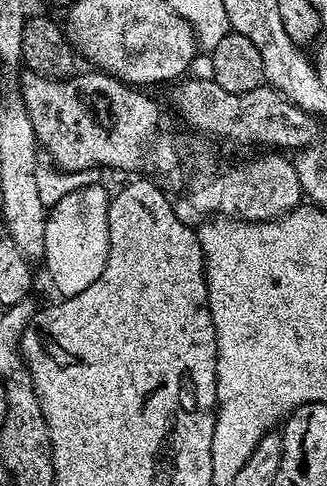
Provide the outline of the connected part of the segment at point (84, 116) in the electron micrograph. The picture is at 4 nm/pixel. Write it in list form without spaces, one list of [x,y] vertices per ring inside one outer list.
[[[76,72],[70,78],[42,78],[39,74],[24,73],[21,89],[29,116],[33,120],[36,143],[52,158],[58,169],[68,174],[94,171],[94,166],[112,166],[115,170],[147,170],[158,164],[157,152],[168,149],[169,142],[163,134],[167,118],[163,110],[150,98],[150,93],[134,85],[120,82],[104,72],[82,74]]]

